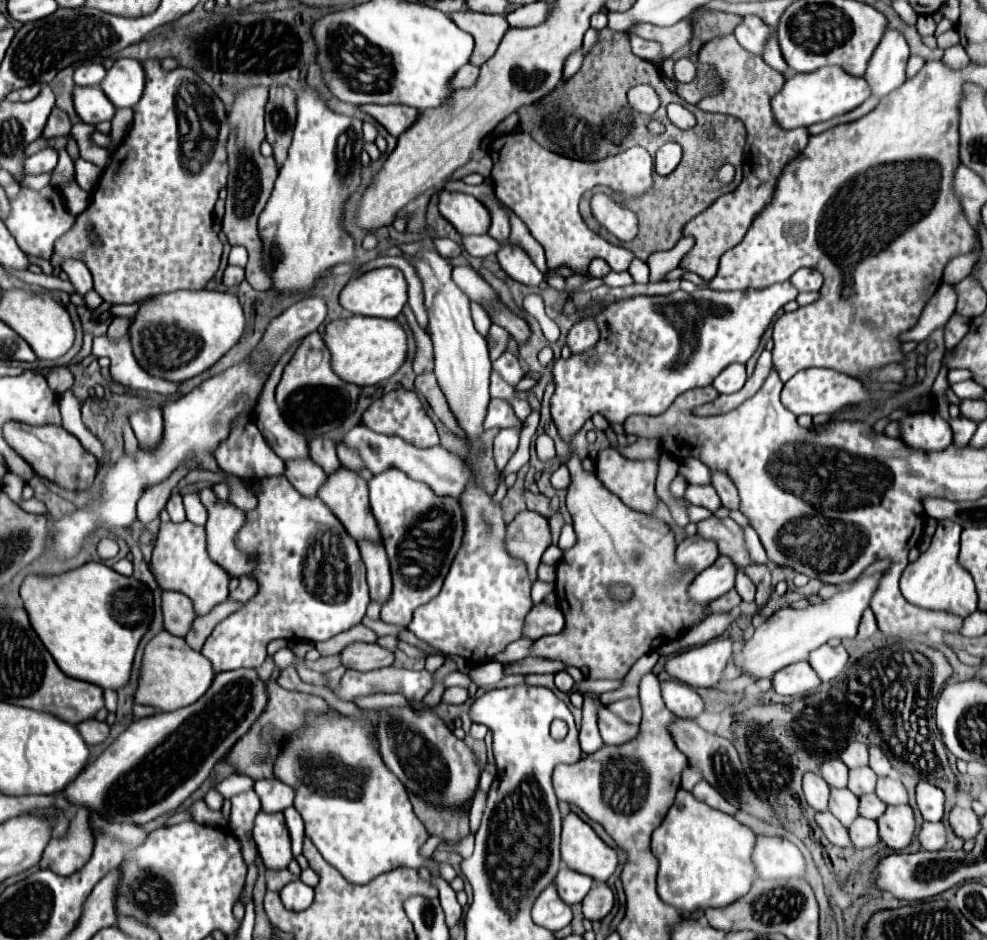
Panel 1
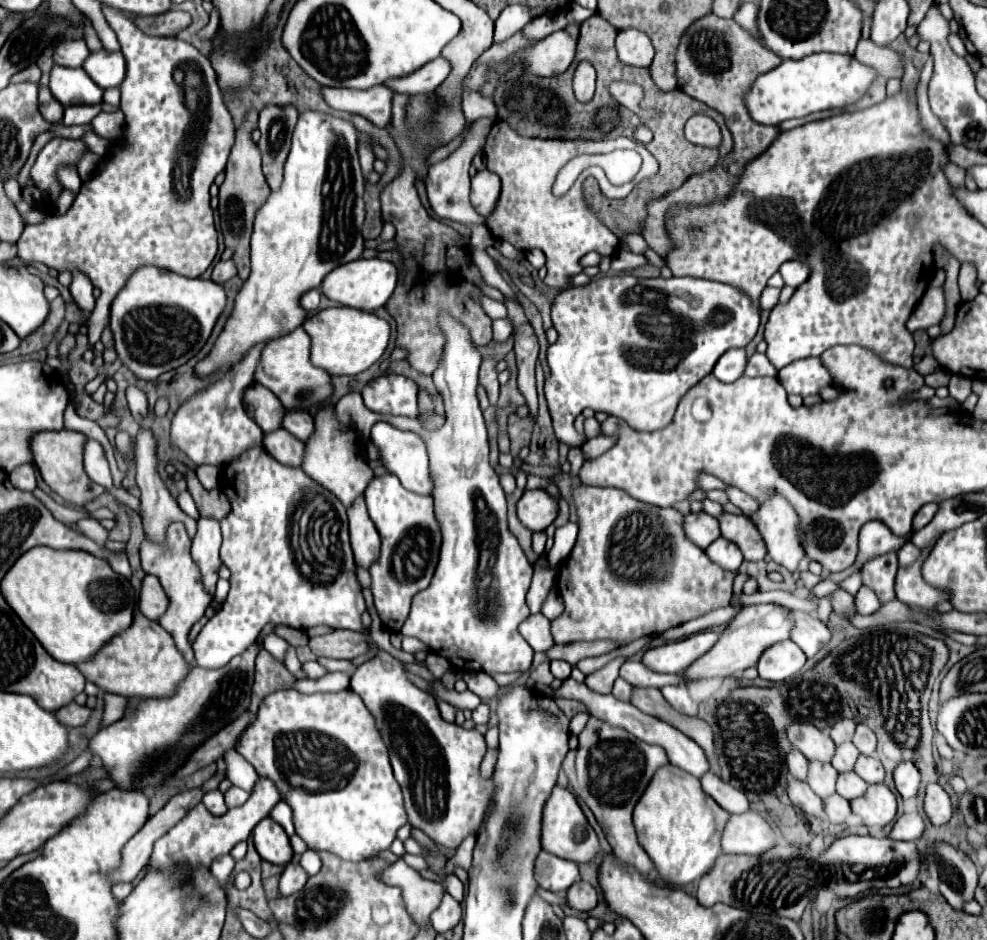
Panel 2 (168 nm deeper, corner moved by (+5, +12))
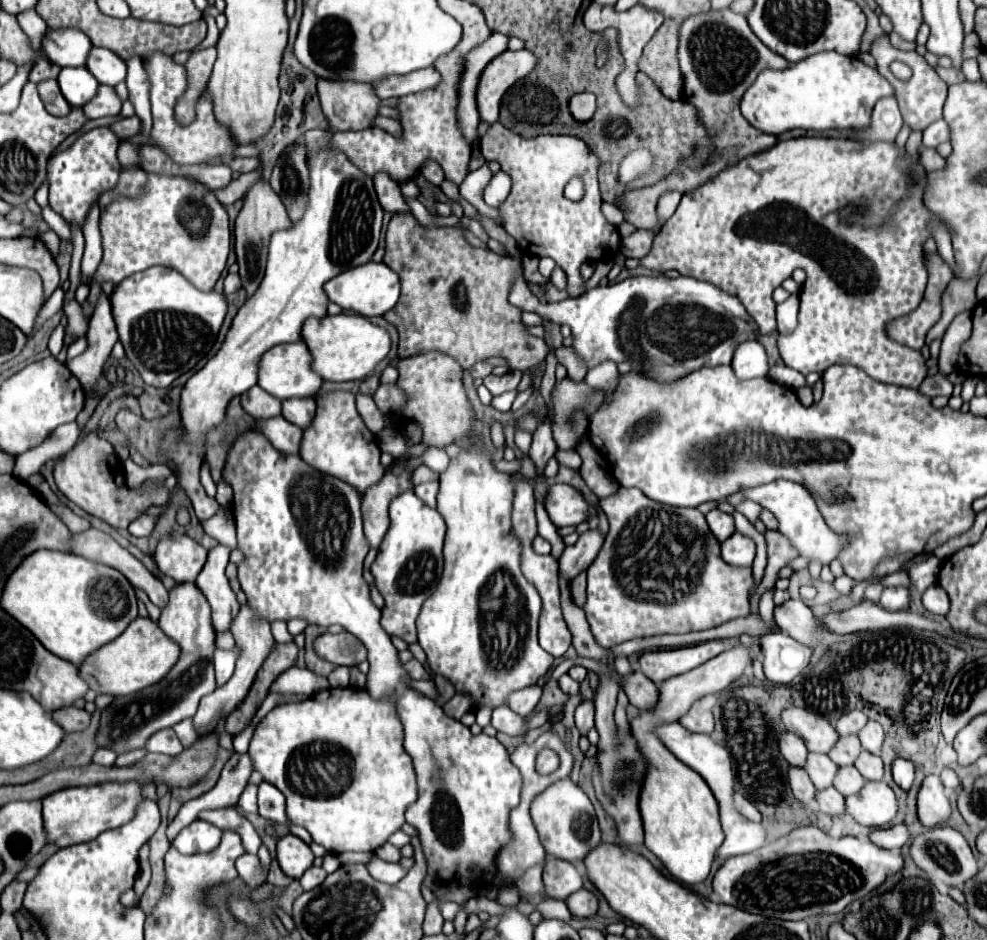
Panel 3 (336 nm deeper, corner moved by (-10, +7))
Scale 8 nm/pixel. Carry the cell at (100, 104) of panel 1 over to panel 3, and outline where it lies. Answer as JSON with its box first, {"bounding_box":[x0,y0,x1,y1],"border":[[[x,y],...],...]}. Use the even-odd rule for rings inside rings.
{"bounding_box":[57,66,99,108],"border":[[[85,66],[83,68],[61,68],[57,82],[59,82],[59,88],[65,100],[75,108],[81,108],[87,102],[91,102],[99,90],[99,82]]]}

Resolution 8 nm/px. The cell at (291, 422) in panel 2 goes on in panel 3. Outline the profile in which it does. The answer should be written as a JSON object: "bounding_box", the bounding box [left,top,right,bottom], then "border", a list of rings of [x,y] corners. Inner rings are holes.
{"bounding_box":[283,398,317,430],"border":[[[293,398],[283,402],[283,418],[289,420],[291,424],[297,424],[301,430],[305,430],[315,416],[317,404],[313,398]]]}

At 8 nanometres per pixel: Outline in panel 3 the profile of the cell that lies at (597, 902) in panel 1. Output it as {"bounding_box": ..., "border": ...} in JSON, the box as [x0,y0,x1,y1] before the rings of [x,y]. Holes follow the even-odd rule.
{"bounding_box":[565,890,599,918],"border":[[[579,890],[575,894],[571,894],[567,900],[565,900],[569,912],[573,916],[579,916],[579,918],[589,918],[593,914],[597,914],[597,908],[599,908],[599,900],[593,892],[589,890]]]}

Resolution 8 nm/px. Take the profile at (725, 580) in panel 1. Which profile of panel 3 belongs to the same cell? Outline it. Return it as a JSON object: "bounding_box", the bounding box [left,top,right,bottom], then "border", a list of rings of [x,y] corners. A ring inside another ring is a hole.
{"bounding_box":[721,532,755,566],"border":[[[739,532],[721,544],[721,556],[731,566],[753,566],[755,542]]]}

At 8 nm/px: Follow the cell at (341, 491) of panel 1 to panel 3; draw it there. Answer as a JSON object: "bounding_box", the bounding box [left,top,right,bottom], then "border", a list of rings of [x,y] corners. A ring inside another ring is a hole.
{"bounding_box":[299,392,387,494],"border":[[[331,392],[319,394],[319,398],[315,396],[315,400],[319,410],[315,414],[315,422],[311,424],[311,430],[303,430],[303,448],[299,456],[315,470],[335,476],[353,486],[359,494],[365,494],[367,488],[371,488],[385,476],[387,468],[379,460],[381,450],[377,446],[375,434],[369,432],[355,408],[355,396],[351,392]]]}

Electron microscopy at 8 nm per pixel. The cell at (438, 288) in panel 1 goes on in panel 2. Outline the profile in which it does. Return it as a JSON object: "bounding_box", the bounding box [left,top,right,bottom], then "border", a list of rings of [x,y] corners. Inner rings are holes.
{"bounding_box":[336,313,534,675],"border":[[[442,313],[440,327],[444,329],[444,335],[448,339],[440,367],[432,375],[436,389],[444,397],[444,407],[446,407],[446,423],[440,429],[426,431],[425,428],[421,427],[419,420],[374,413],[374,411],[366,409],[366,405],[362,403],[362,395],[356,391],[344,395],[336,403],[336,413],[338,413],[340,421],[352,425],[364,437],[370,435],[370,429],[376,421],[386,421],[400,430],[418,433],[424,439],[426,449],[428,449],[430,473],[432,473],[432,485],[434,485],[430,495],[434,499],[436,519],[440,521],[440,533],[442,533],[440,561],[438,561],[436,573],[434,573],[428,589],[414,595],[410,615],[408,615],[406,623],[402,625],[400,633],[408,635],[408,637],[416,637],[428,649],[432,649],[436,655],[444,657],[458,671],[482,671],[488,675],[528,671],[532,665],[534,651],[524,641],[524,637],[518,633],[518,625],[530,615],[528,605],[526,605],[526,593],[530,589],[532,565],[528,563],[526,555],[522,553],[518,539],[508,529],[506,497],[504,497],[504,491],[500,485],[500,477],[488,463],[486,425],[484,425],[484,417],[482,417],[482,411],[480,411],[478,399],[476,399],[478,369],[480,369],[482,359],[480,359],[476,345],[472,345],[470,333],[464,325],[460,325],[448,313]]]}

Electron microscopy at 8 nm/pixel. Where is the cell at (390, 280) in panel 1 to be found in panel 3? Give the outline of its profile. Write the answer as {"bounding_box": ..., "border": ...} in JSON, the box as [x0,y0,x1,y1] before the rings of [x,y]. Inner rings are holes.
{"bounding_box":[325,262,401,318],"border":[[[369,262],[359,268],[345,270],[343,274],[329,280],[325,286],[325,292],[327,292],[329,300],[339,304],[343,310],[359,312],[361,316],[371,318],[371,316],[383,316],[397,304],[399,292],[401,292],[401,282],[399,282],[399,276],[383,262]]]}

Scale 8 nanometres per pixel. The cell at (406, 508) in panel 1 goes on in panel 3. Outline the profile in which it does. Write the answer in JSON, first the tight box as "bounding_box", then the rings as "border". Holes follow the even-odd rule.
{"bounding_box":[371,490,445,644],"border":[[[405,490],[393,498],[389,506],[389,518],[391,526],[371,566],[371,574],[375,576],[377,590],[385,598],[381,626],[387,634],[399,636],[407,644],[413,644],[417,642],[415,622],[419,610],[425,598],[435,592],[443,574],[445,522],[443,516],[435,508],[429,508],[423,500],[419,500],[413,490]]]}

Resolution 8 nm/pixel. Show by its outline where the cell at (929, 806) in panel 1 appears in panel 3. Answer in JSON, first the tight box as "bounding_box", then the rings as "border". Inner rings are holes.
{"bounding_box":[893,758,915,790],"border":[[[897,758],[893,762],[893,780],[897,786],[901,786],[903,790],[909,790],[915,782],[915,764],[903,758]]]}

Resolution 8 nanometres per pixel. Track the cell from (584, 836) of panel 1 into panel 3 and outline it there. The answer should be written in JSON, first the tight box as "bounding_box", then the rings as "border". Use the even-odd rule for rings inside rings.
{"bounding_box":[531,778,601,862],"border":[[[569,778],[551,784],[543,794],[539,794],[539,798],[535,798],[535,804],[531,804],[531,816],[545,852],[553,858],[581,862],[589,852],[593,852],[601,844],[601,830],[593,804],[587,794]]]}

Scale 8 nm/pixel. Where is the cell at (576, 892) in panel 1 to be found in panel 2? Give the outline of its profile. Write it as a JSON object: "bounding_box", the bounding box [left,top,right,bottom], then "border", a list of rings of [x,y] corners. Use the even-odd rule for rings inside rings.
{"bounding_box":[534,851,578,893],"border":[[[542,851],[536,857],[534,875],[542,889],[548,889],[554,893],[566,891],[578,879],[578,865],[574,861],[566,861],[552,853]]]}

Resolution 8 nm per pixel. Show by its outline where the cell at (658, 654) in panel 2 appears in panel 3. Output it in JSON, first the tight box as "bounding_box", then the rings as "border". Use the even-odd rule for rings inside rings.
{"bounding_box":[639,640,727,686],"border":[[[709,640],[709,642],[697,644],[697,646],[641,654],[639,666],[641,666],[641,672],[647,674],[647,678],[651,678],[659,686],[677,674],[685,674],[685,672],[701,666],[703,662],[721,654],[723,650],[727,650],[723,640]]]}

